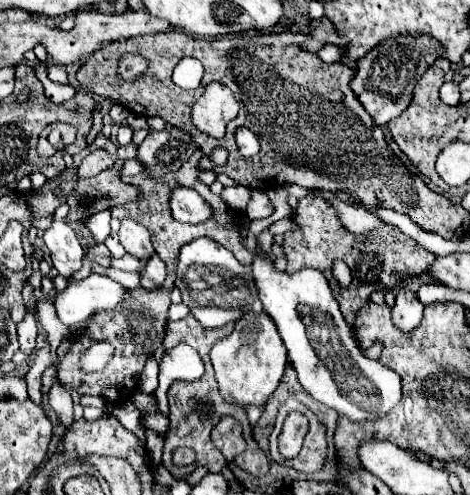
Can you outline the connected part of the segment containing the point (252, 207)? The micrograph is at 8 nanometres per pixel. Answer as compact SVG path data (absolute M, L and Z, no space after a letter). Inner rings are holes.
M253 191L251 193L251 199L249 199L249 205L245 209L245 215L249 219L263 219L263 217L269 217L273 213L273 205L267 197L265 191Z

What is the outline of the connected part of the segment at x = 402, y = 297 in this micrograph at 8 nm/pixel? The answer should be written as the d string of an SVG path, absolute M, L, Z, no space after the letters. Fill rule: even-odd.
M407 285L397 289L397 303L393 307L393 321L401 331L413 331L423 317L423 303Z

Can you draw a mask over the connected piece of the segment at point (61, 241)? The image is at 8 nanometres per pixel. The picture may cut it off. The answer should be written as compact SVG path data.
M53 219L53 225L43 233L43 239L45 239L45 245L49 247L51 261L59 271L59 275L69 279L75 271L81 269L85 251L77 235L73 233L73 229L65 223L65 219L61 221Z

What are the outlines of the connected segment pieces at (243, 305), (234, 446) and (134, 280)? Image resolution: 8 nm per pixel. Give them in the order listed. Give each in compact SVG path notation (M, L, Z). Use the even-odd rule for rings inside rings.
M199 237L181 247L175 285L183 295L183 303L191 309L195 319L203 327L209 327L209 329L241 319L247 311L251 311L251 305L257 299L257 287L255 287L255 279L253 279L251 271L247 271L243 265L239 265L235 255L229 249L225 249L223 245L219 245L217 241L213 241L211 237ZM213 287L219 287L219 301L215 301L215 307L199 305L195 301L195 291L213 289Z
M223 417L217 427L211 433L211 439L215 443L215 447L223 453L223 457L229 463L229 469L237 467L233 463L235 455L245 449L245 439L243 439L243 429L239 425L239 421L235 417Z
M91 263L91 271L99 273L99 275L108 276L129 290L141 287L140 274L138 272L126 272L111 267L103 267L99 263Z

